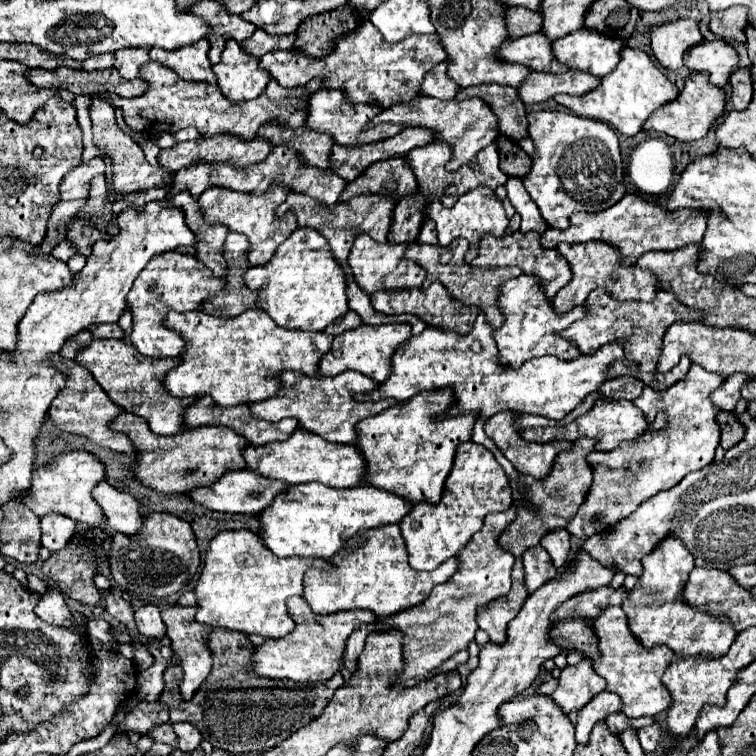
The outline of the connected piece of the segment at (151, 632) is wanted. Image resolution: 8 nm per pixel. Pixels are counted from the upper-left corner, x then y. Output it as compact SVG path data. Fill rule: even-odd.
M146 604L134 614L136 628L146 640L160 640L164 636L164 622L160 618L160 608L154 604Z

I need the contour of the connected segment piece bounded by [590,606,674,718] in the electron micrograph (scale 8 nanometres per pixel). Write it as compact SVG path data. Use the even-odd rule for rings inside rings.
M608 606L596 616L592 622L592 630L598 638L600 660L592 662L594 672L606 680L606 690L614 692L622 700L622 714L628 718L640 716L654 716L664 712L670 706L670 694L664 690L660 678L668 664L672 662L674 654L666 646L656 646L646 650L638 644L638 640L628 630L628 618L620 606Z

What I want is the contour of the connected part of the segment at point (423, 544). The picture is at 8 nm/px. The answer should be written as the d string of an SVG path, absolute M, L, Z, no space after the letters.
M472 440L462 442L456 450L452 472L444 482L440 504L414 504L408 516L398 524L410 554L410 566L414 570L434 570L468 544L472 534L482 528L486 514L502 512L510 504L512 490L508 478L492 452Z

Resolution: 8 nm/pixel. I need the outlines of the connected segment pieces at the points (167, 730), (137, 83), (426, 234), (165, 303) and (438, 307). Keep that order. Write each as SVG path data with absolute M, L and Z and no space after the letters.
M168 722L168 724L160 724L160 726L152 728L150 736L154 738L154 742L162 742L162 744L168 744L168 746L172 746L172 748L176 748L176 746L178 746L178 736L174 734L174 730L172 730L172 724L170 724L170 722Z
M32 68L26 72L28 82L38 88L66 88L72 94L84 94L92 96L96 92L114 92L124 98L142 96L148 90L148 82L136 78L136 80L124 80L118 76L114 68L98 70L98 72L82 72L82 70L70 70L70 68L56 68L56 70L44 70L44 68Z
M424 218L422 226L420 226L420 236L418 236L418 244L437 244L438 237L436 228L432 224L430 218Z
M164 252L154 256L146 268L140 272L140 276L134 280L132 290L128 292L128 310L132 312L132 334L130 342L132 346L150 358L176 358L184 350L184 340L174 334L172 330L164 328L164 318L170 310L176 312L190 312L198 310L202 300L206 300L210 294L218 292L224 286L224 278L216 278L200 266L200 260L196 260L190 254L178 254L178 252Z
M432 282L430 288L424 292L422 288L412 288L412 290L400 290L400 292L376 292L370 296L372 308L380 314L414 314L420 320L424 320L428 326L442 328L448 332L470 332L472 330L472 320L478 316L478 308L468 308L460 306L456 300L450 298L448 290L440 282Z

